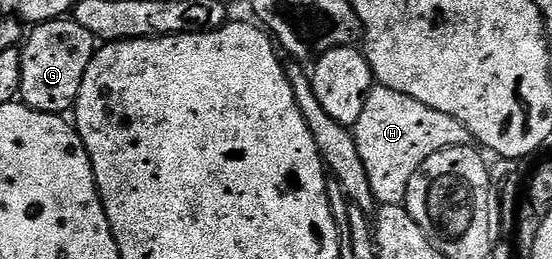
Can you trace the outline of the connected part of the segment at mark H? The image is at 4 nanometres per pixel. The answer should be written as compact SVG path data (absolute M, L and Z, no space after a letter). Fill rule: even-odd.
M379 86L370 90L366 106L362 106L362 114L354 126L354 135L358 154L362 154L362 166L366 166L366 178L370 178L370 190L377 205L404 204L410 178L418 174L418 166L422 166L422 162L426 162L430 154L438 154L447 148L463 148L470 140L466 126L462 126L458 118L450 118L450 114L442 114L442 110L425 106L423 102L418 102L418 98L410 98L410 94L398 94L398 90Z

